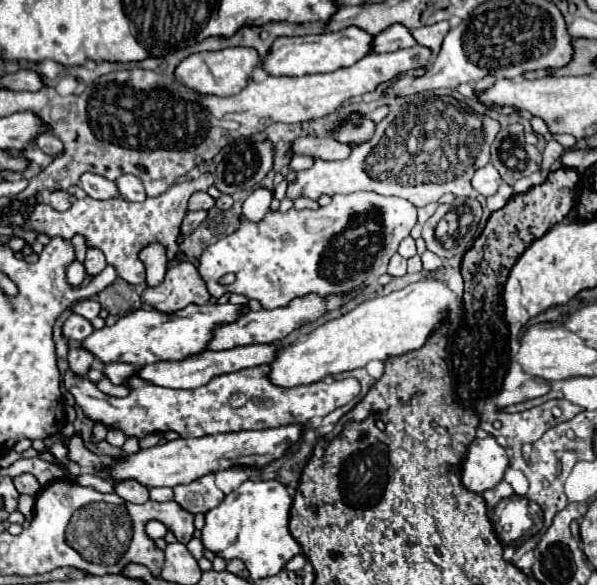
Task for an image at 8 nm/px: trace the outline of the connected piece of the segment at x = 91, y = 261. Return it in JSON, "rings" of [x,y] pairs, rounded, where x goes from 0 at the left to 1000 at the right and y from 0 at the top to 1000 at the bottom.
{"rings":[[[147,422],[144,443],[141,443],[141,456],[144,456],[147,470],[164,470],[178,456],[178,443],[174,443],[171,429],[161,426],[161,422]]]}

